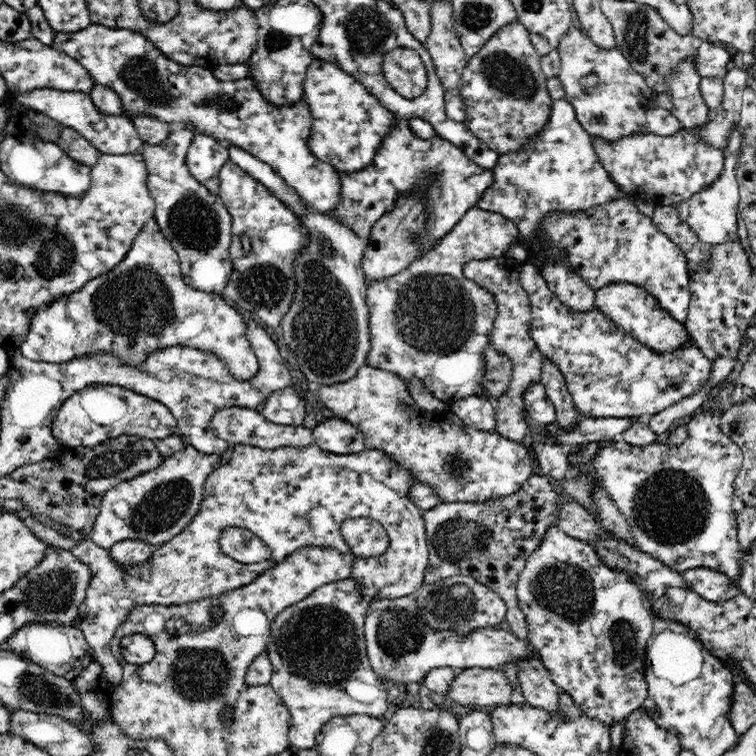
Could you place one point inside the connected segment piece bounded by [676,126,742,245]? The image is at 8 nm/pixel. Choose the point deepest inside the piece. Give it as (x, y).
(711, 214)

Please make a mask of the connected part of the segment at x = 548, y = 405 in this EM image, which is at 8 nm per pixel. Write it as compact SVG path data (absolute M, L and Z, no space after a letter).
M538 381L524 392L527 422L534 426L555 423L556 407L548 398L545 386Z

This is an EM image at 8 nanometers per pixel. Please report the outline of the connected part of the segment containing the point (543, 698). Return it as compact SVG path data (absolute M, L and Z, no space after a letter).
M526 660L519 664L517 672L525 700L532 706L556 710L559 692L547 669L539 660Z

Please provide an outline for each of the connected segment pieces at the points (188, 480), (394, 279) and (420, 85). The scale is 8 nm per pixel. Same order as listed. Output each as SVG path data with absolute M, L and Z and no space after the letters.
M186 443L182 450L165 457L154 470L106 491L101 500L101 511L89 535L91 541L108 550L126 539L138 539L154 547L170 542L185 530L200 510L204 483L209 474L221 465L219 456L220 453L204 453Z
M474 207L462 216L461 222L449 235L446 235L432 250L428 250L421 256L418 256L406 270L402 270L402 272L394 276L386 277L384 280L370 282L366 294L366 301L369 302L370 306L369 328L372 333L372 351L369 352L368 364L374 368L388 369L390 372L398 373L400 377L404 377L406 383L410 378L417 378L438 400L443 400L446 403L451 403L468 396L482 397L482 376L484 376L486 366L485 349L489 346L490 331L497 316L498 304L494 294L491 294L484 286L471 281L469 277L465 276L463 268L470 261L483 261L506 256L512 245L520 243L520 238L521 230L518 230L518 226L514 225L512 220L508 220L497 212Z
M399 45L383 54L382 74L400 96L413 99L427 87L427 70L413 48Z

